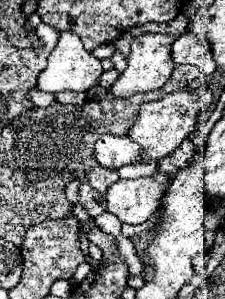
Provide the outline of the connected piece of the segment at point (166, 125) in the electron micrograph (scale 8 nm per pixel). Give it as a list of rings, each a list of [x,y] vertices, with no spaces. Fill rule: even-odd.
[[[186,87],[166,95],[162,99],[140,105],[136,123],[132,125],[128,137],[144,147],[142,163],[160,161],[162,157],[172,153],[196,129],[196,117],[200,113],[200,109],[202,109],[202,105],[198,101],[198,95],[194,91],[190,91],[190,89],[186,89]]]

